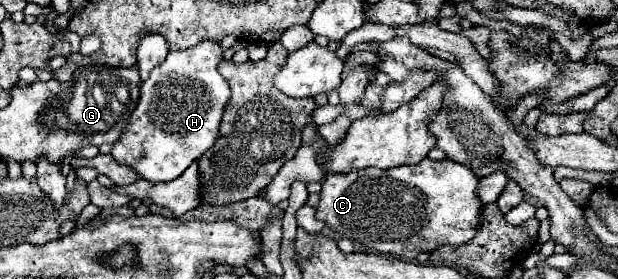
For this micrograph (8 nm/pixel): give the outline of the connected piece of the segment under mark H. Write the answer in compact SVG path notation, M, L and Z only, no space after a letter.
M207 41L185 51L171 51L167 59L155 71L151 71L149 79L141 85L141 99L137 103L137 109L133 111L123 131L123 137L119 137L111 149L113 159L121 165L135 169L141 179L151 183L161 183L179 177L195 159L199 159L199 155L203 155L203 151L211 149L219 135L219 121L223 107L231 95L227 81L217 71L221 59L223 51L219 43L207 43Z

